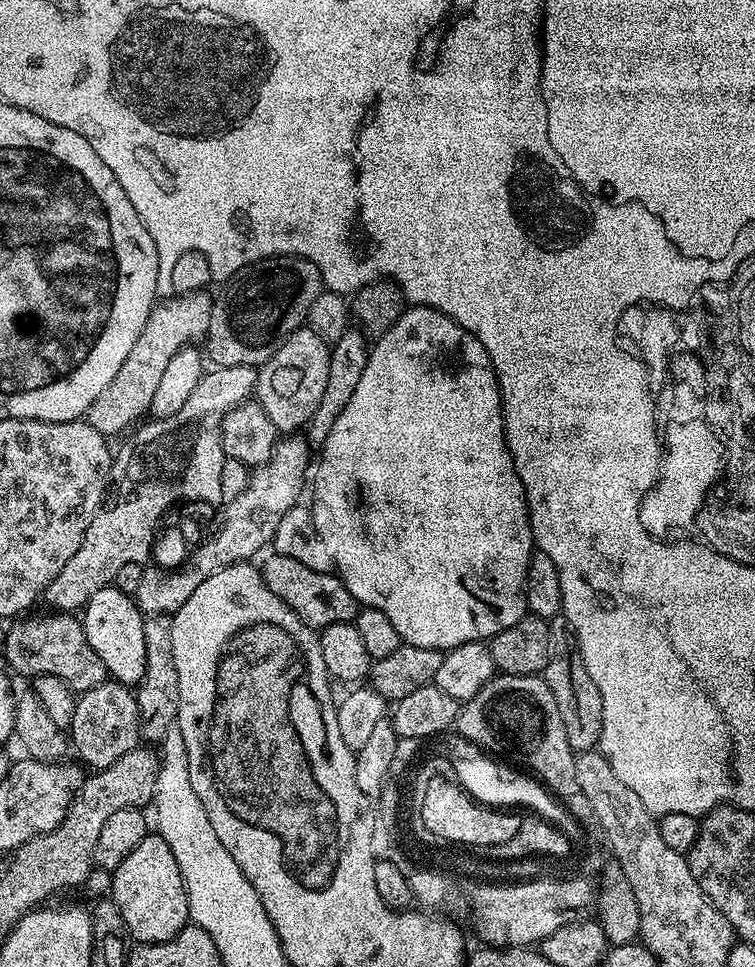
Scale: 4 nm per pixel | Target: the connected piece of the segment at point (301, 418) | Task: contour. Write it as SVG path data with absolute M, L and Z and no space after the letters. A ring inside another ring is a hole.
M307 326L291 332L271 358L259 365L254 396L274 422L277 433L299 433L311 421L326 390L326 374L330 374L329 341Z

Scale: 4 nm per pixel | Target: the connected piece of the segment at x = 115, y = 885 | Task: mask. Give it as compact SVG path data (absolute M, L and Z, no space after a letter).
M149 834L126 854L126 858L111 873L110 899L116 903L122 914L122 922L127 935L140 944L157 944L174 938L189 923L188 895L184 879L180 873L178 862L174 858L174 850L166 846L166 842L158 834Z

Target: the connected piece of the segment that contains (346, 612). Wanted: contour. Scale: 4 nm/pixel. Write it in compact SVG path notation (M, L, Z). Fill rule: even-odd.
M269 554L260 568L262 578L286 606L298 614L298 618L309 628L319 630L331 624L347 624L355 621L358 605L356 600L346 590L346 586L340 581L339 575L332 572L319 572L310 570L310 566L302 566L302 562L294 562L294 558Z

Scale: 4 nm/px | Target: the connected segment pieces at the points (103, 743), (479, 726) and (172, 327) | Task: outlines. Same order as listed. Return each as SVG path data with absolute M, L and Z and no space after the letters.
M109 678L104 683L94 686L90 690L79 693L74 706L74 722L70 729L70 748L73 753L80 755L81 765L89 764L89 769L99 770L109 768L122 754L126 754L132 748L141 743L142 733L140 731L140 711L133 689L127 684L118 684Z
M543 675L493 676L482 690L478 690L478 694L474 694L474 698L463 701L454 728L469 745L476 747L477 744L485 748L485 753L527 770L557 797L580 796L574 771L577 753L573 752L566 738L560 704L554 702L554 694L550 694L550 686L546 686Z
M207 291L185 296L173 295L172 300L165 304L157 303L153 307L146 326L142 326L142 334L138 334L138 342L134 342L130 354L126 354L126 362L122 362L122 370L114 374L114 382L110 382L110 386L106 386L106 390L102 390L102 394L98 394L98 398L94 398L88 407L86 419L90 426L94 426L94 430L103 436L115 438L119 432L127 433L141 419L139 416L151 409L154 390L158 387L170 358L174 358L178 350L195 345L207 337L213 301L213 297L208 295Z

